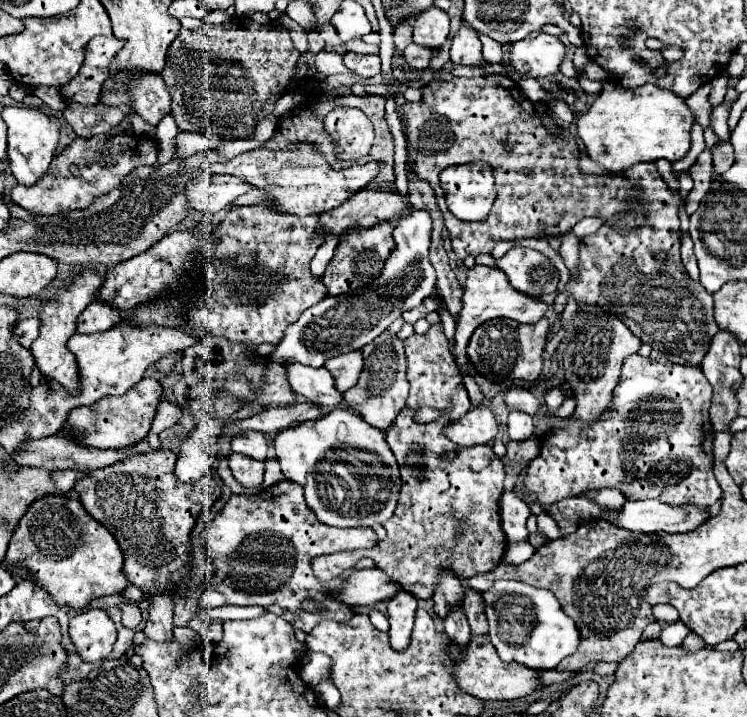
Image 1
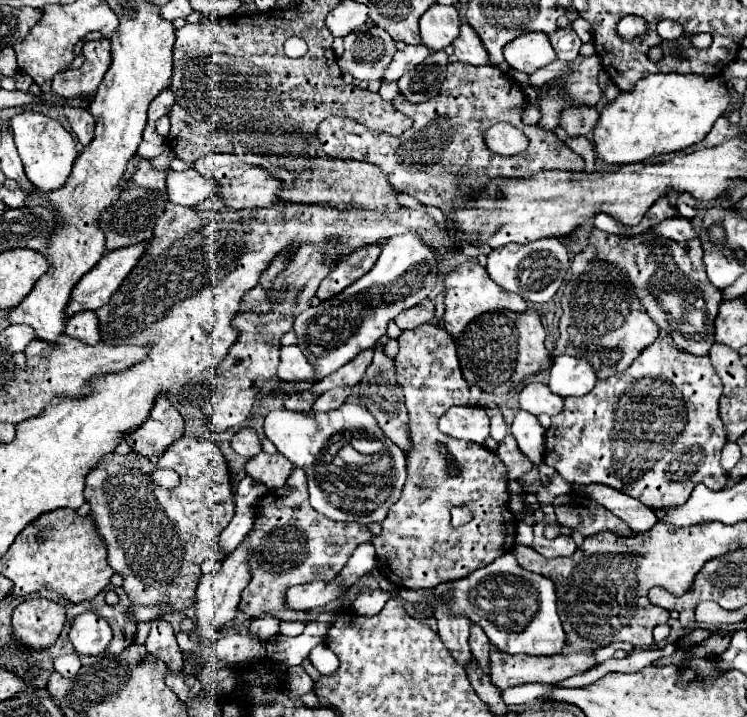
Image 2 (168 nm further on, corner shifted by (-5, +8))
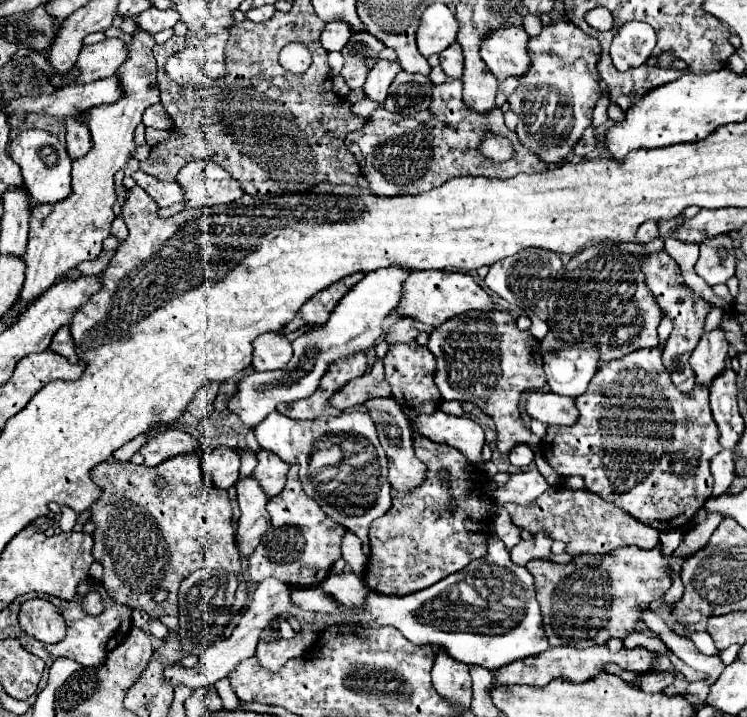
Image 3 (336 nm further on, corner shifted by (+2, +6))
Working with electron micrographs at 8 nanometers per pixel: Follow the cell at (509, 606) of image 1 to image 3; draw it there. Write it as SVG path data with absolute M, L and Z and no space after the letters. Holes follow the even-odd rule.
M467 518L465 526L471 532L485 534L485 558L473 560L461 572L447 576L425 590L407 596L383 596L379 592L369 592L361 612L349 610L345 604L325 594L321 586L291 586L291 602L305 612L323 614L325 624L353 622L369 628L395 626L415 646L435 646L467 666L483 666L493 672L515 660L545 652L549 642L543 630L539 604L535 600L533 576L527 574L523 566L515 566L511 562L509 550L495 536L495 526L491 522L473 522Z

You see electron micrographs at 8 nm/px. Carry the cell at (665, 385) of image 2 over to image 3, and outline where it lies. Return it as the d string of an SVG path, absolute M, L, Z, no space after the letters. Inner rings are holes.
M661 346L641 348L641 350L635 350L627 356L623 356L621 360L603 362L603 366L599 368L599 374L595 374L595 378L591 378L591 386L587 388L587 394L581 394L579 398L575 398L577 410L581 412L579 422L575 426L549 426L545 438L541 440L541 454L553 466L553 470L557 470L561 476L573 476L573 474L581 476L585 480L585 490L591 490L597 496L601 496L603 500L607 500L607 502L615 504L617 508L625 510L629 516L633 516L641 524L647 524L647 526L651 526L659 532L665 532L665 530L675 530L675 528L687 526L695 518L695 514L699 512L703 502L711 496L713 476L711 476L711 470L709 470L709 462L717 452L721 452L721 444L719 444L717 424L713 422L713 416L711 416L711 410L709 410L709 390L701 388L701 386L695 386L695 390L689 396L681 394L673 386L671 376L669 376L669 372L665 370L665 366L661 362L661 352L663 352Z

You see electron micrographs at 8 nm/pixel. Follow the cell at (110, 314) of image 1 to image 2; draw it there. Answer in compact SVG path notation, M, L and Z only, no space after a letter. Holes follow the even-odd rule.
M92 310L86 312L76 312L74 316L70 316L66 330L68 336L78 338L86 344L98 344L100 342L100 332L98 332L98 316Z

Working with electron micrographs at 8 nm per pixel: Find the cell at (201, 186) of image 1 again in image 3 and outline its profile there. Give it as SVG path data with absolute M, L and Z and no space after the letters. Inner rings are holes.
M141 170L133 172L133 180L157 202L159 208L171 206L175 202L183 202L183 190L177 186L177 182L161 182Z

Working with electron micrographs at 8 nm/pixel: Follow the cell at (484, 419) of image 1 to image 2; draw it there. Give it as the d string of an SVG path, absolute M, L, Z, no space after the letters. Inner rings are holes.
M454 406L440 418L440 432L482 444L490 434L490 418L484 406Z

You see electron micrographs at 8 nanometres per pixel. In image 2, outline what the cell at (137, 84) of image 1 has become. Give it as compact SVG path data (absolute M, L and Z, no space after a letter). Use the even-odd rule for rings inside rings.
M170 88L162 90L162 92L150 102L150 108L148 108L148 122L156 122L158 118L166 116L166 114L170 112L172 104L174 104L174 94L172 94L172 90L170 90Z

